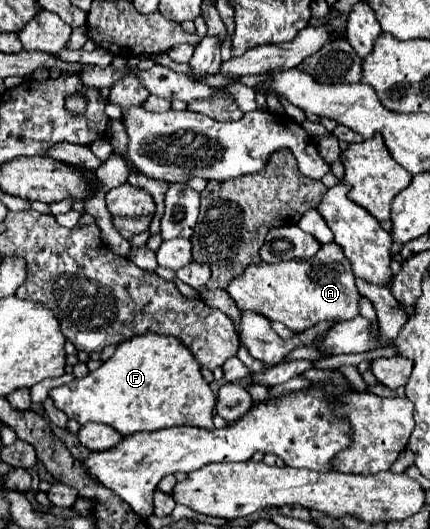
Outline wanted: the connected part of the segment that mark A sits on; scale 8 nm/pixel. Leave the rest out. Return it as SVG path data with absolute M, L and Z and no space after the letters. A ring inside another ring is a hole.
M335 243L321 245L311 259L293 259L281 263L255 263L249 265L227 287L227 295L241 311L253 311L269 321L281 321L287 329L299 333L313 327L319 321L343 321L359 315L359 291L355 287L355 275L349 259Z

